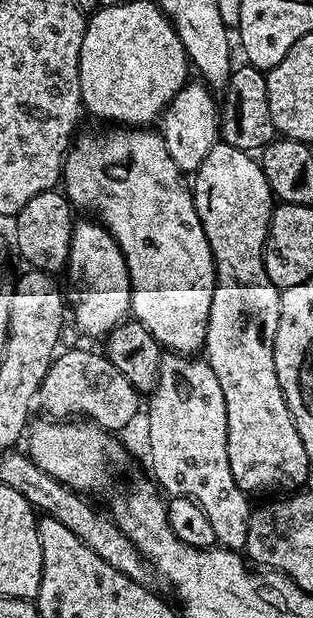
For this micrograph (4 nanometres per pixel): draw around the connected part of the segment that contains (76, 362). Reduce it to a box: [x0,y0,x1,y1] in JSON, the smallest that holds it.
[37,350,141,432]

